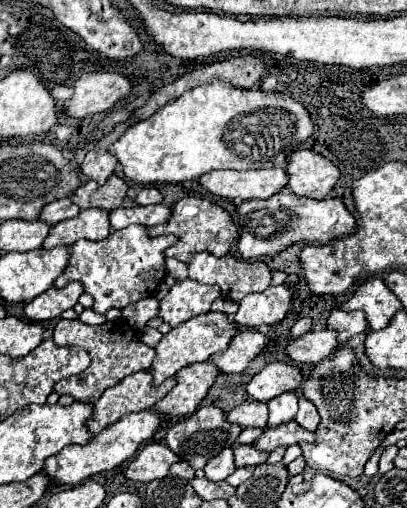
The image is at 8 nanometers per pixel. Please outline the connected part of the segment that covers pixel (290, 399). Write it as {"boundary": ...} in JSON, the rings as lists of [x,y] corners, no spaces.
{"boundary":[[[295,393],[277,395],[267,403],[267,407],[269,407],[269,427],[281,425],[281,423],[295,417],[295,413],[297,413],[297,395]]]}

